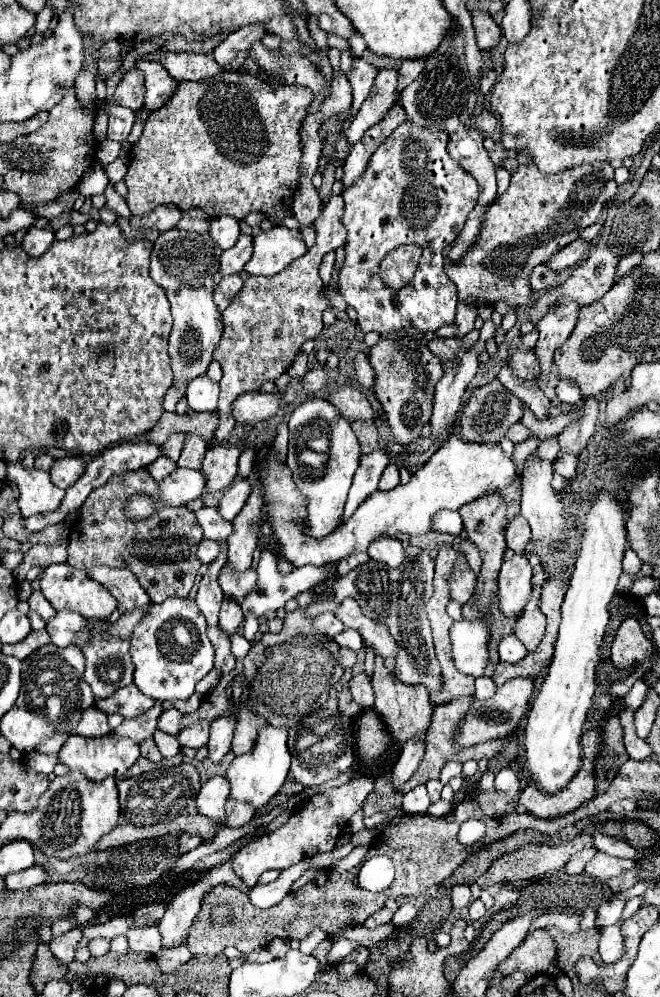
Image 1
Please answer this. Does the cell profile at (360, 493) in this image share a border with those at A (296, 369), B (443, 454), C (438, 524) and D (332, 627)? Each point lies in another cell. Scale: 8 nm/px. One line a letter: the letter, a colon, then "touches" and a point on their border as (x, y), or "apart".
A: apart
B: touches (359, 505)
C: apart
D: apart

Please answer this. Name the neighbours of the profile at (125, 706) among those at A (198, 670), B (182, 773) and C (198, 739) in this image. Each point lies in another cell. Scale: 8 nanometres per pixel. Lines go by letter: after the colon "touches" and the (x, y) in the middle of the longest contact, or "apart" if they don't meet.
A: touches (143, 693)
B: apart
C: apart

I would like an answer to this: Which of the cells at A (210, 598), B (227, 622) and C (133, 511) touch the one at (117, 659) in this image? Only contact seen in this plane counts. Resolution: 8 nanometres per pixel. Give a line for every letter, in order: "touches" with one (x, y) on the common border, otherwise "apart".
A: apart
B: apart
C: apart

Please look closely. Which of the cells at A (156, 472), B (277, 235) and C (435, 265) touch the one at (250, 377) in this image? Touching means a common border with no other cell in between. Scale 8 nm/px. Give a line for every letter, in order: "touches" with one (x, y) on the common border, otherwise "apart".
A: apart
B: touches (282, 269)
C: touches (342, 221)

